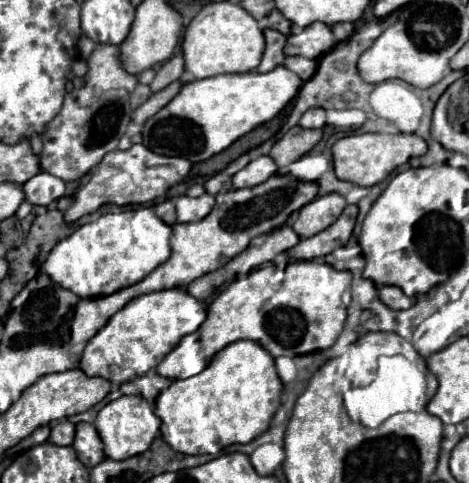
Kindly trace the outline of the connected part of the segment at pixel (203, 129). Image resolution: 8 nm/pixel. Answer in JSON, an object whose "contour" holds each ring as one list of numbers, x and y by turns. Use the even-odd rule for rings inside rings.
{"contour":[[284,65,272,69,270,73,248,71,194,79,180,89,172,103,162,107,144,123,142,143,158,155,184,157,192,163,206,161,230,147,242,135,250,133,254,127,274,119,298,93,300,85,302,79]]}

